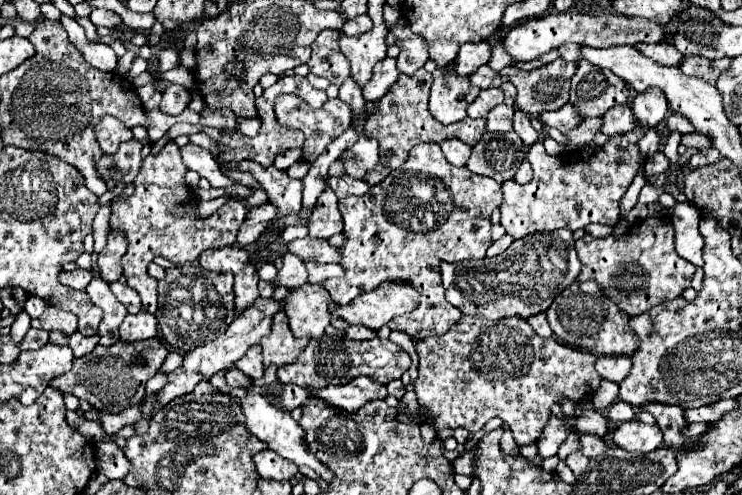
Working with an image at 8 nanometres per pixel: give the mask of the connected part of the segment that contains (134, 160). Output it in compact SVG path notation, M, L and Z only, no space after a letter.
M149 137L137 141L127 141L119 147L119 151L115 155L107 155L103 153L101 159L97 161L97 173L103 181L117 181L117 183L125 183L129 185L135 175L139 173L141 167L141 147L149 143Z

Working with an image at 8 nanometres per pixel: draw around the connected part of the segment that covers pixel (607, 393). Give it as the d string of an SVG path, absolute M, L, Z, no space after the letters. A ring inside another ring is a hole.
M603 379L603 381L601 381L601 389L595 391L593 407L595 407L597 411L605 411L609 405L613 405L613 403L619 399L617 393L619 393L619 385Z

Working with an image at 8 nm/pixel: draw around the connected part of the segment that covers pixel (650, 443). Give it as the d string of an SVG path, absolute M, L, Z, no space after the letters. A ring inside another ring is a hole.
M633 419L619 425L613 431L613 443L625 451L643 455L643 453L655 451L663 443L663 433L657 425L645 425Z

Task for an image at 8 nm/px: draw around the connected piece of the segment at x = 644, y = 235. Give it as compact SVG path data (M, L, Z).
M653 217L631 225L629 233L621 239L611 235L603 239L583 235L575 243L575 249L583 265L577 281L595 281L605 297L615 301L615 305L629 317L641 315L663 301L679 297L687 287L691 287L691 277L697 271L695 265L675 253L673 225Z

